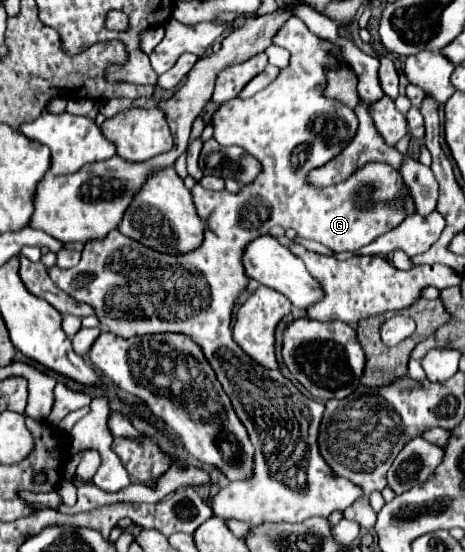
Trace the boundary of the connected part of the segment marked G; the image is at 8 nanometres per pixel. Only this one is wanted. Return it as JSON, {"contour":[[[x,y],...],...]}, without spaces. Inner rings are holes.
{"contour":[[[293,16],[281,26],[281,32],[273,36],[273,44],[281,46],[291,54],[291,64],[281,72],[267,88],[257,92],[255,96],[243,100],[229,100],[221,104],[213,114],[213,138],[222,146],[232,145],[245,148],[251,156],[255,156],[263,164],[263,172],[257,180],[249,186],[243,186],[239,194],[231,194],[227,190],[213,192],[205,190],[203,186],[195,184],[191,190],[197,214],[205,224],[205,240],[201,248],[187,254],[161,254],[153,252],[151,248],[137,244],[137,240],[129,240],[119,230],[109,232],[101,240],[89,240],[83,248],[81,262],[75,268],[59,270],[53,266],[49,276],[71,298],[87,302],[95,308],[97,318],[101,320],[103,328],[117,334],[117,336],[143,336],[143,334],[161,334],[161,332],[181,332],[183,336],[191,336],[191,340],[205,352],[211,368],[217,374],[217,380],[225,388],[225,394],[231,398],[233,410],[237,418],[245,424],[249,432],[249,440],[255,448],[253,456],[253,478],[249,480],[233,480],[227,488],[221,488],[215,496],[211,496],[211,510],[213,516],[221,520],[243,520],[249,526],[257,524],[279,524],[279,522],[301,522],[311,516],[329,516],[335,510],[345,510],[353,500],[359,496],[359,490],[343,478],[333,476],[331,468],[325,464],[317,450],[317,430],[325,410],[323,402],[311,400],[301,394],[279,370],[267,370],[253,362],[231,338],[231,310],[235,298],[247,286],[247,276],[241,266],[243,248],[255,240],[257,236],[267,234],[273,226],[293,228],[301,238],[321,242],[333,252],[357,252],[359,248],[371,244],[377,236],[397,228],[405,218],[401,206],[385,206],[395,196],[401,196],[405,188],[399,172],[389,168],[389,164],[365,164],[349,176],[349,180],[327,186],[315,188],[307,184],[305,176],[309,170],[319,168],[333,160],[355,136],[357,132],[357,116],[351,108],[343,106],[337,100],[323,98],[325,88],[325,74],[323,68],[337,68],[345,64],[337,46],[327,40],[317,38],[309,32],[303,20]],[[361,186],[373,186],[373,200],[377,200],[373,210],[355,210],[353,208],[353,192]]]}

